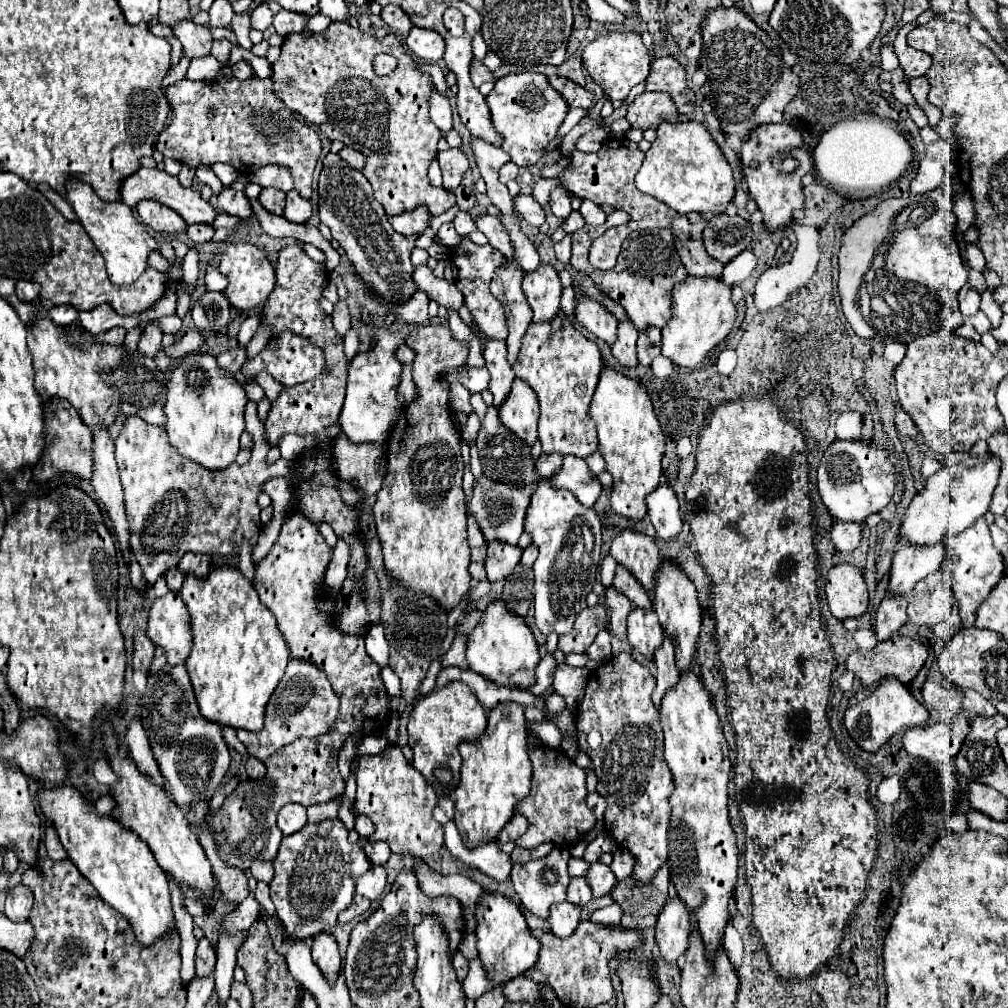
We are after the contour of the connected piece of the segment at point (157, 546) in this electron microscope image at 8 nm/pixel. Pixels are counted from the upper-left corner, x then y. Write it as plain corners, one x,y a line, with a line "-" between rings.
248,401
246,403
246,431
254,439
252,447
252,457
246,465
236,465
232,463
226,467
226,471
204,471
198,463
182,457
166,437
164,427
156,427
150,423
144,423
138,415
130,415
122,427
120,435
116,437
116,463
120,471
120,481
124,489
124,503
126,503
126,515
130,523
130,543
132,551
142,567
142,573
146,581
152,585
158,575
166,573
168,569
176,567
176,563
182,559
186,551
192,553
220,553
220,555
230,555
236,553
242,537
248,537
250,541
258,541
260,533
260,507
258,507
258,495
262,483
266,483
272,477
288,477
292,479
292,461
278,459
276,463
268,463
268,447
264,445
264,425
260,423
256,415
256,403

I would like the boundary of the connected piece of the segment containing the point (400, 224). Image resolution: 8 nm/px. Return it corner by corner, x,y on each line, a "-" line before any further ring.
418,207
412,213
402,213
402,215
396,215
396,217
388,217
388,221
402,235
412,235
412,233
420,235
430,223
430,213
428,213
426,207

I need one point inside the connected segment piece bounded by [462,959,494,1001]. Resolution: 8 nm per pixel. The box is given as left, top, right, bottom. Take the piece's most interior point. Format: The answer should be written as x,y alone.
476,984

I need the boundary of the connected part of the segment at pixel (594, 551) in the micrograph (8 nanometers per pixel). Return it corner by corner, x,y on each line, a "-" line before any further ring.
542,479
526,511
526,531
532,533
532,541
540,549
534,563
536,625
544,635
564,635
572,631
574,617
586,607
586,595
596,581
602,547
600,519
590,507
578,503
570,491
556,491
550,487
548,479

